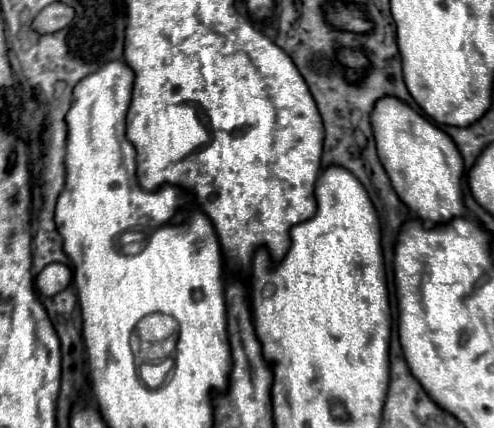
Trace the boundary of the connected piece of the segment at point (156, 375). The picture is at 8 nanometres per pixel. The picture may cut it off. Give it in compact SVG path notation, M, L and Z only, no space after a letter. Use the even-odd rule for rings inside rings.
M169 356L169 358L165 358L165 360L159 362L159 364L147 364L147 362L141 364L139 374L141 374L143 382L145 382L149 388L153 388L153 384L163 384L163 380L165 380L167 372L171 370L171 366L173 366L173 358Z

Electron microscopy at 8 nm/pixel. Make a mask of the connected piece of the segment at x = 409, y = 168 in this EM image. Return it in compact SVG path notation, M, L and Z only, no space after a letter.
M389 96L375 104L371 124L379 160L385 166L397 196L413 210L415 218L425 228L449 224L453 218L467 216L461 192L463 160L453 140L441 128L419 116L401 100Z

